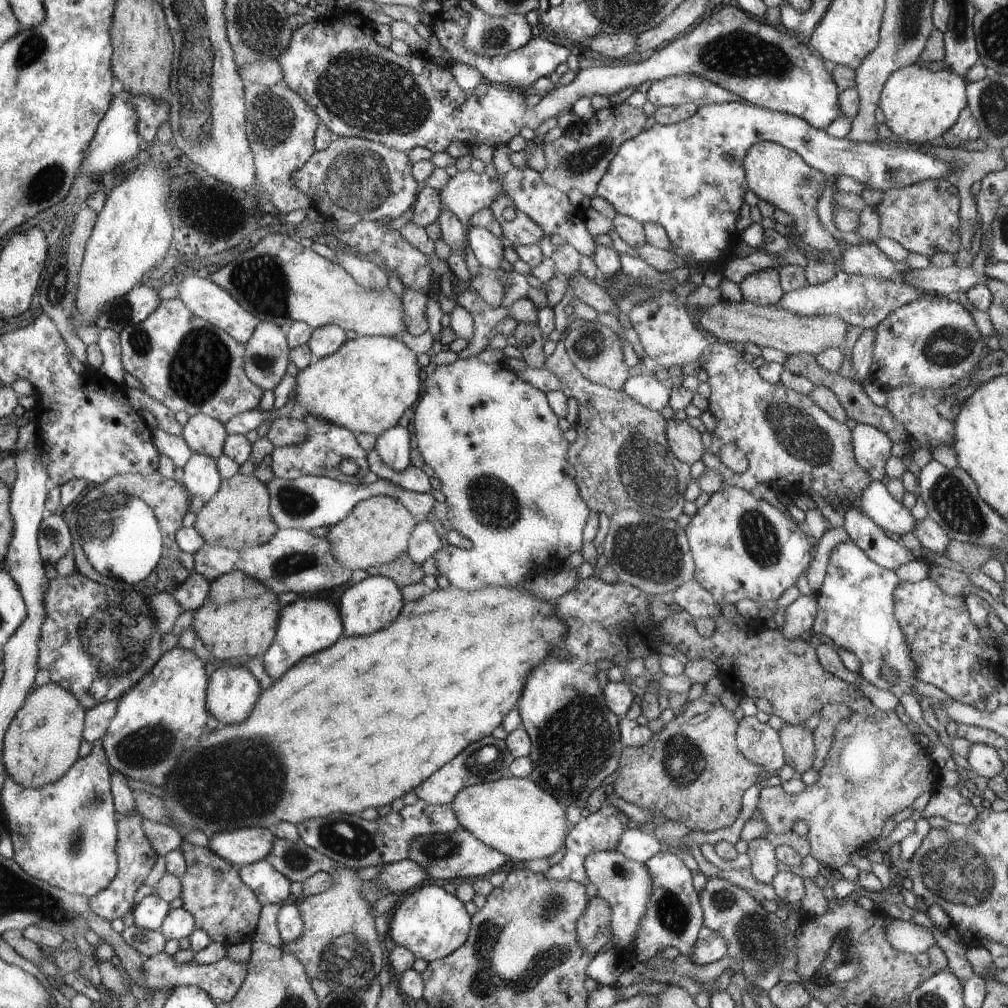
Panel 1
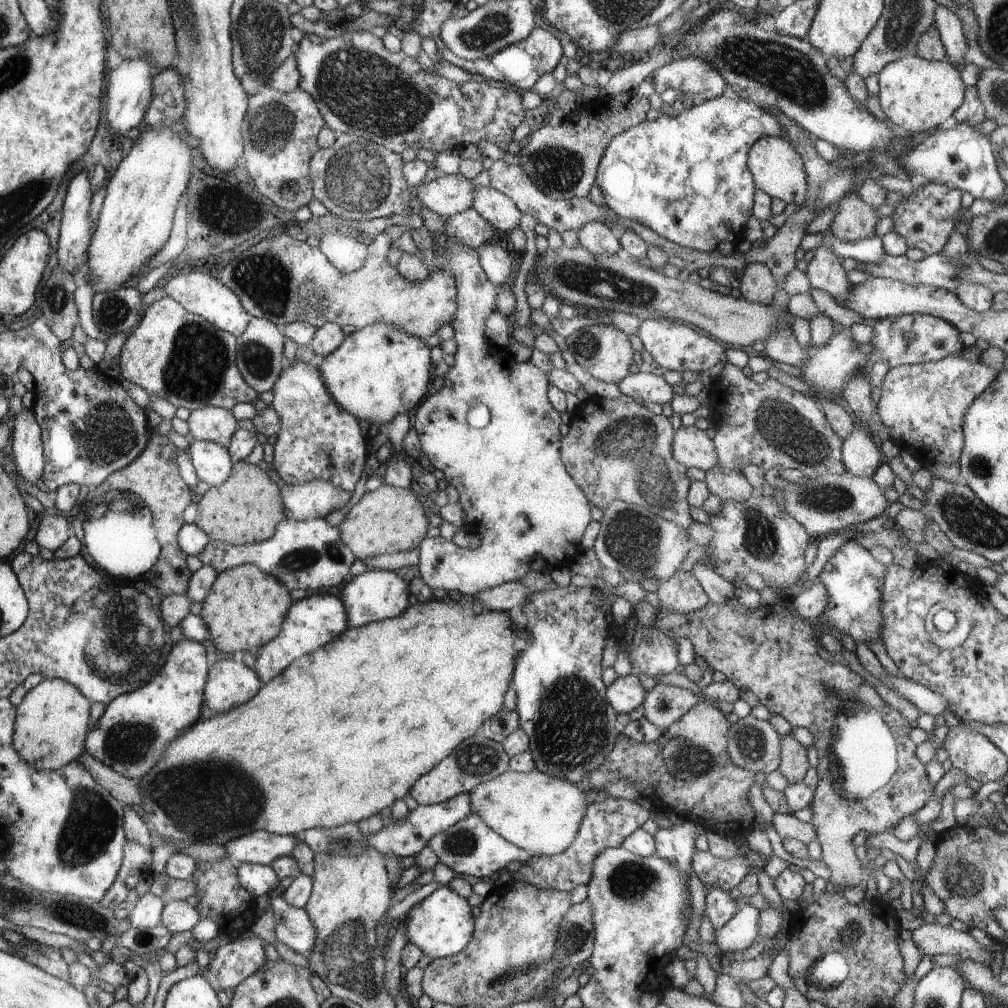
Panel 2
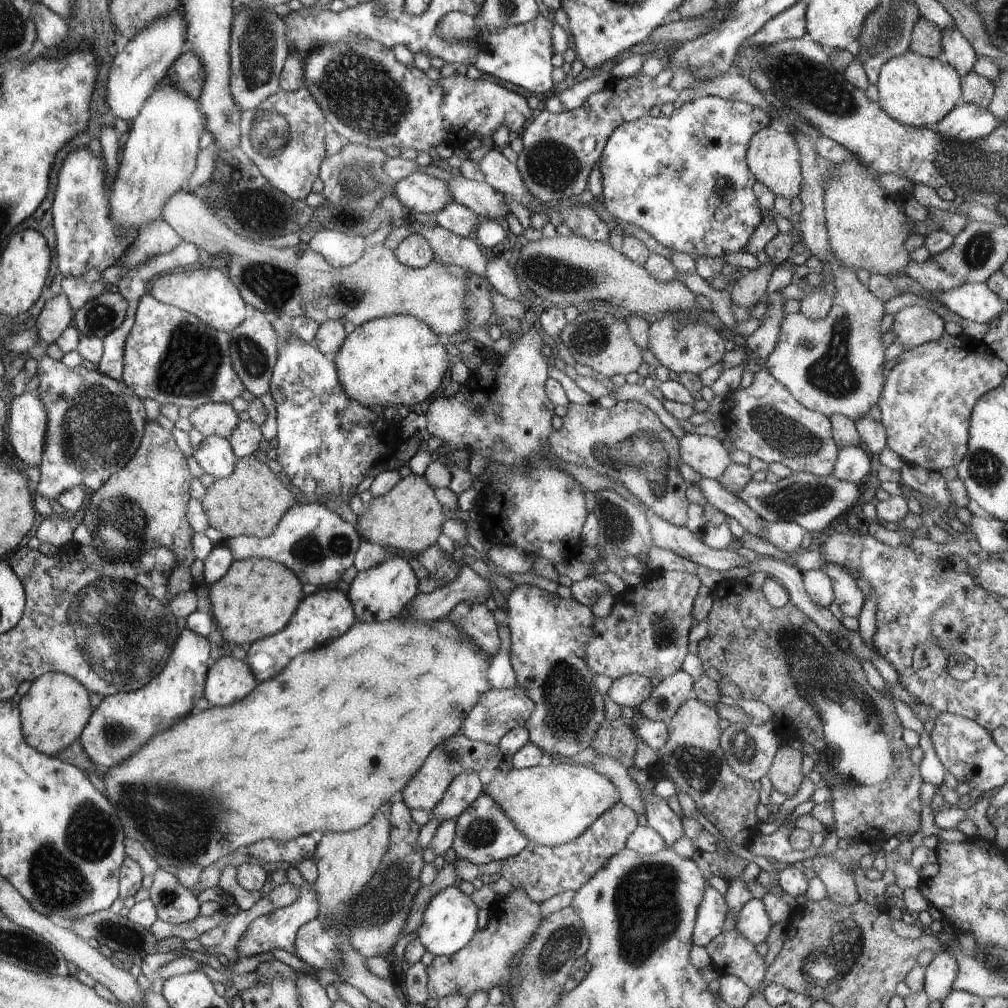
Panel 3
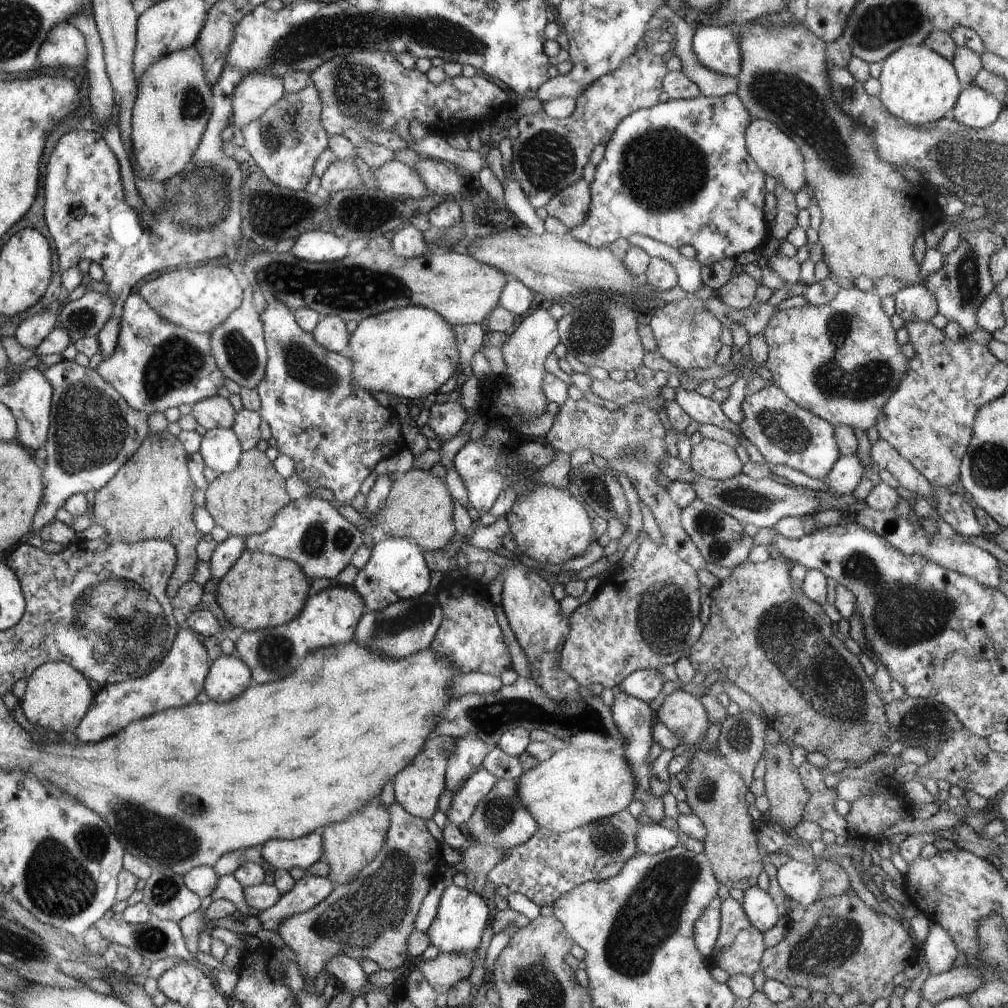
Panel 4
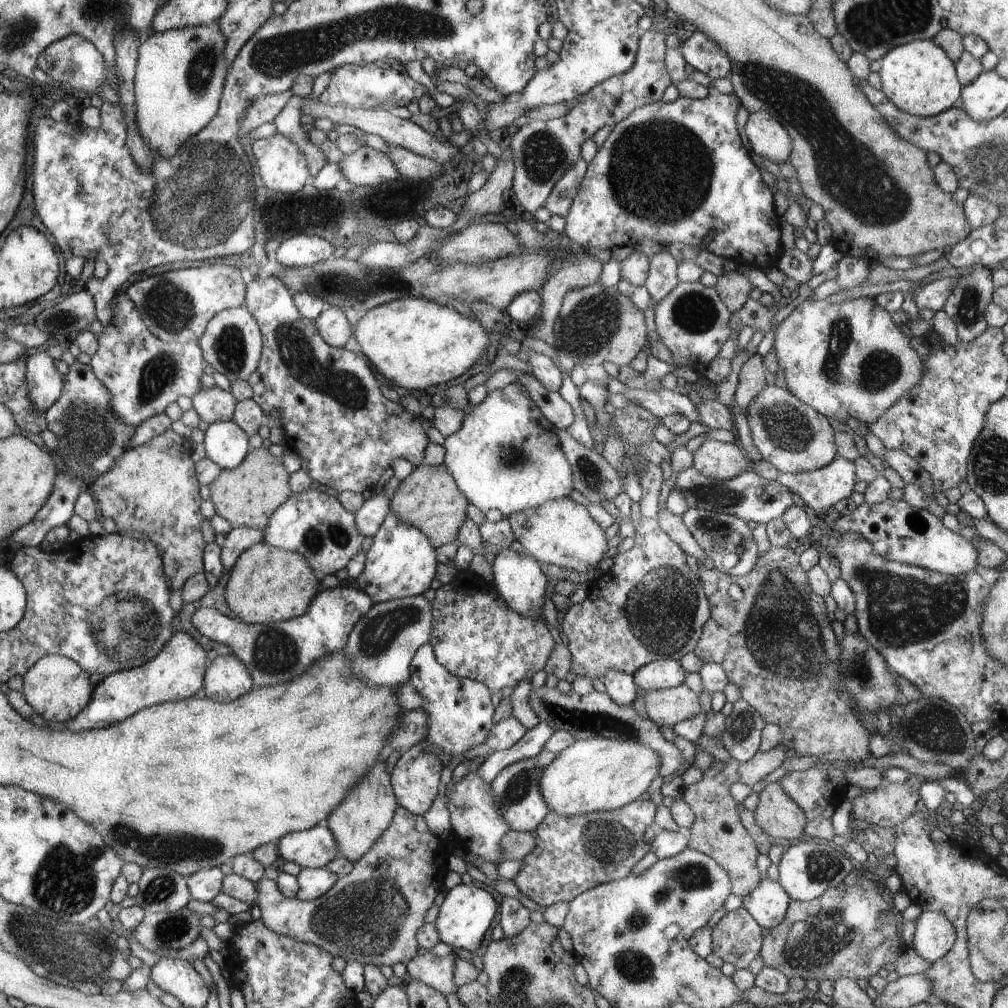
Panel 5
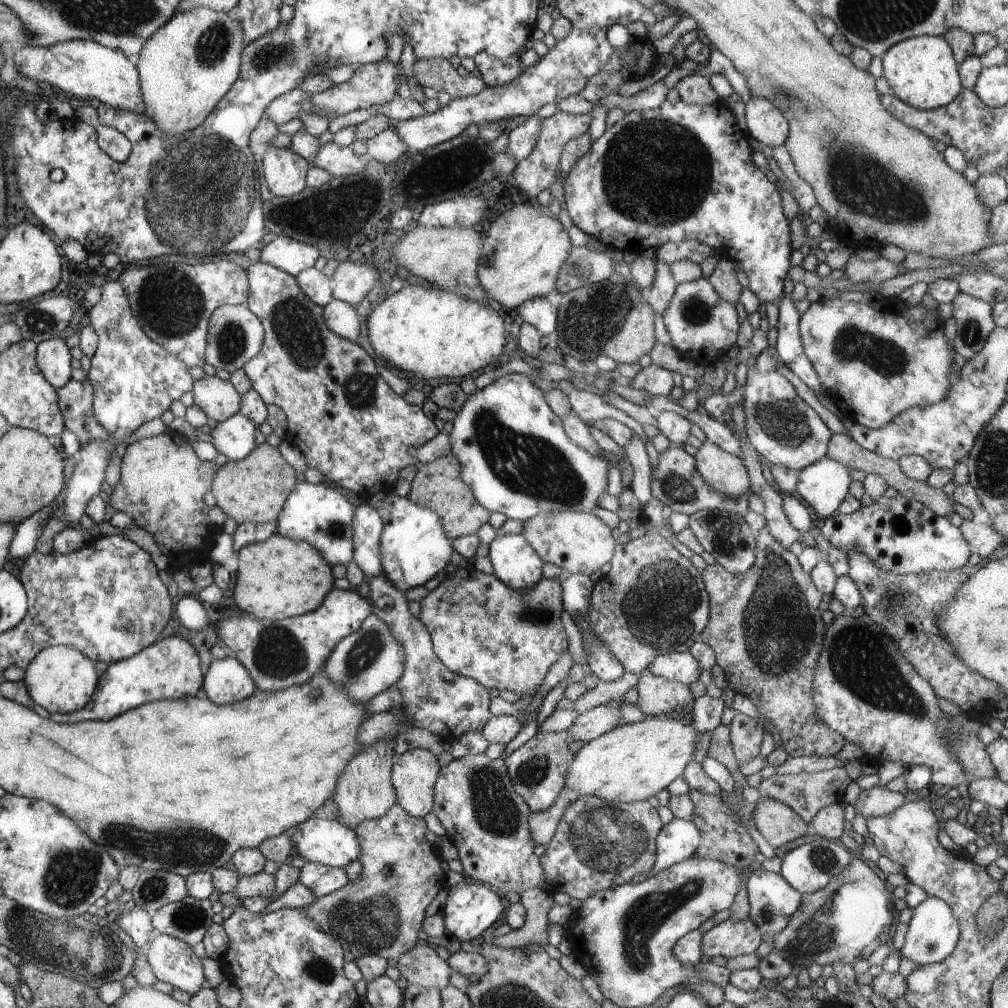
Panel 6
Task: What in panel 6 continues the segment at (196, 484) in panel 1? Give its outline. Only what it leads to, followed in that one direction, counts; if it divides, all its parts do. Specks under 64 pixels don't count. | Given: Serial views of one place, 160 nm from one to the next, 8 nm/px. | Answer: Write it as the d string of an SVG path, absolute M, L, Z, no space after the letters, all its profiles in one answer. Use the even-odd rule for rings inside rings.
M236 413L234 417L218 423L212 429L211 443L218 453L228 458L228 461L239 461L256 448L254 434L257 429L258 426L250 419Z

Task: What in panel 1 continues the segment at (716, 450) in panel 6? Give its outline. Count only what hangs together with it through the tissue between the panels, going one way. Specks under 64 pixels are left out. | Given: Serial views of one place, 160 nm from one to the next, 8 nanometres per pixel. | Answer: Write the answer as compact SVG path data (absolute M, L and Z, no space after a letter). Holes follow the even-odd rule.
M686 419L667 420L666 438L669 449L682 463L692 465L700 460L706 451L702 445L701 433L692 427Z

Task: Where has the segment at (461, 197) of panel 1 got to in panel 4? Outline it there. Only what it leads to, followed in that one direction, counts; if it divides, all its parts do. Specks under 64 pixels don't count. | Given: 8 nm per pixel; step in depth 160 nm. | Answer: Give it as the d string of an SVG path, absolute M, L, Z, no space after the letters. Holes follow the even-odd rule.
M388 161L376 171L371 171L378 180L378 189L392 198L413 198L421 201L430 194L423 178L419 177L413 168L400 161Z

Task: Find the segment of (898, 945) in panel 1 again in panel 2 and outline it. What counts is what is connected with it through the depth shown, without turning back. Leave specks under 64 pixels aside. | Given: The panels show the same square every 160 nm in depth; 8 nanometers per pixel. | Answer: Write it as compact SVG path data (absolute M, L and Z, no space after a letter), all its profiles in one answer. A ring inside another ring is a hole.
M924 923L919 928L912 931L912 940L916 944L917 948L921 948L925 954L930 954L930 956L936 956L939 954L951 954L958 955L962 959L970 959L977 963L984 963L990 966L990 954L988 949L984 949L980 943L978 943L970 935L969 932L955 931L952 927L945 925L942 926L936 923Z

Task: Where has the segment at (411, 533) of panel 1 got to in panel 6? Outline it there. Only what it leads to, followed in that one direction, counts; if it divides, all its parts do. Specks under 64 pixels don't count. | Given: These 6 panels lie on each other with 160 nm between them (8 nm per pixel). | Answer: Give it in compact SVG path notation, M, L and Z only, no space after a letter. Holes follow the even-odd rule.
M452 454L427 462L416 472L411 482L410 492L406 496L417 505L436 511L442 519L444 532L452 541L464 535L477 533L492 514L475 499L471 487L460 478L460 471L458 459Z

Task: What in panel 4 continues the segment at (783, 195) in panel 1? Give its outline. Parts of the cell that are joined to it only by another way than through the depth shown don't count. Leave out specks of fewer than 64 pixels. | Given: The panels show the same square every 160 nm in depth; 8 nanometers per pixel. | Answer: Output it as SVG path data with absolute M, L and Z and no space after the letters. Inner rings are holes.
M754 119L745 130L747 153L767 177L772 177L778 185L793 193L803 188L805 183L804 159L799 146L768 119Z

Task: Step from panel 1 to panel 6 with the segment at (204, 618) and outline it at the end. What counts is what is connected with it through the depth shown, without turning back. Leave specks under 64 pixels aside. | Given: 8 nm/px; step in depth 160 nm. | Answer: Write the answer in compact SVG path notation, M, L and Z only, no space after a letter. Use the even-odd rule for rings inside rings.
M274 533L268 540L261 543L247 544L236 554L239 558L234 600L240 608L257 619L282 620L283 618L299 617L315 611L322 604L324 597L332 590L332 568L323 555L311 544L292 540Z

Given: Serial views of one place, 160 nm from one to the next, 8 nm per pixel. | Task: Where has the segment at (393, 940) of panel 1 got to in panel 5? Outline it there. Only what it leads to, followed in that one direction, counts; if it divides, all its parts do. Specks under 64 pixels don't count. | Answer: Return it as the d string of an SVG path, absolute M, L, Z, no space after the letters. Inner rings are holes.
M464 883L454 886L440 904L439 914L434 922L440 942L444 942L452 948L476 952L482 946L484 934L488 932L488 928L490 928L490 924L492 924L492 920L498 911L498 904L490 892L476 888L474 885L467 886Z

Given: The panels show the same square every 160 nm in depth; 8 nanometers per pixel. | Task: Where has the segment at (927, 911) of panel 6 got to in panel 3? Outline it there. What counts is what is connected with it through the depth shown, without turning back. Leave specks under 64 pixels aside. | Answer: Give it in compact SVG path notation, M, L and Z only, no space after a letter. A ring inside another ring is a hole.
M950 950L934 955L932 962L925 967L923 990L931 1001L942 1002L953 990L953 984L959 973L957 960Z

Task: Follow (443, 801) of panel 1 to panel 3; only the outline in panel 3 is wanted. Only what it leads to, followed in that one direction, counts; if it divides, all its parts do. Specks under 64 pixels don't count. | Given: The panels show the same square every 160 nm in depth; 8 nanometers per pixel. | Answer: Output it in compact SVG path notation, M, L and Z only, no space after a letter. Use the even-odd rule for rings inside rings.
M464 733L456 735L448 740L444 745L436 748L432 754L427 758L422 769L415 774L411 781L408 781L407 786L402 790L403 801L409 807L418 810L426 810L430 813L443 797L446 796L448 788L460 773L464 771L479 771L482 768L486 770L497 770L501 765L501 757L508 760L499 746L492 746L485 742L470 738Z

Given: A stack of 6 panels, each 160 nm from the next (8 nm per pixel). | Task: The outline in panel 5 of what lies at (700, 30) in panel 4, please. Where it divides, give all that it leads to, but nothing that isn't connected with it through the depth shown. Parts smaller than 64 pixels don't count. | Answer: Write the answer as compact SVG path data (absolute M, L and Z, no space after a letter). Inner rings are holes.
M702 31L683 35L679 49L690 67L704 72L712 81L730 77L732 61L720 45Z

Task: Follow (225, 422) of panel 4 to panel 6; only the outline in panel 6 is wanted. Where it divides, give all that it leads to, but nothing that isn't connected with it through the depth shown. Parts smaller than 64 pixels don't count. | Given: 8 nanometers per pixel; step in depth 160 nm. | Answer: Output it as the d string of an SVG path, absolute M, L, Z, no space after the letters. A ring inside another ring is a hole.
M206 375L196 380L192 394L193 404L199 406L208 418L214 418L218 423L227 421L239 412L241 394L238 388L216 375Z

